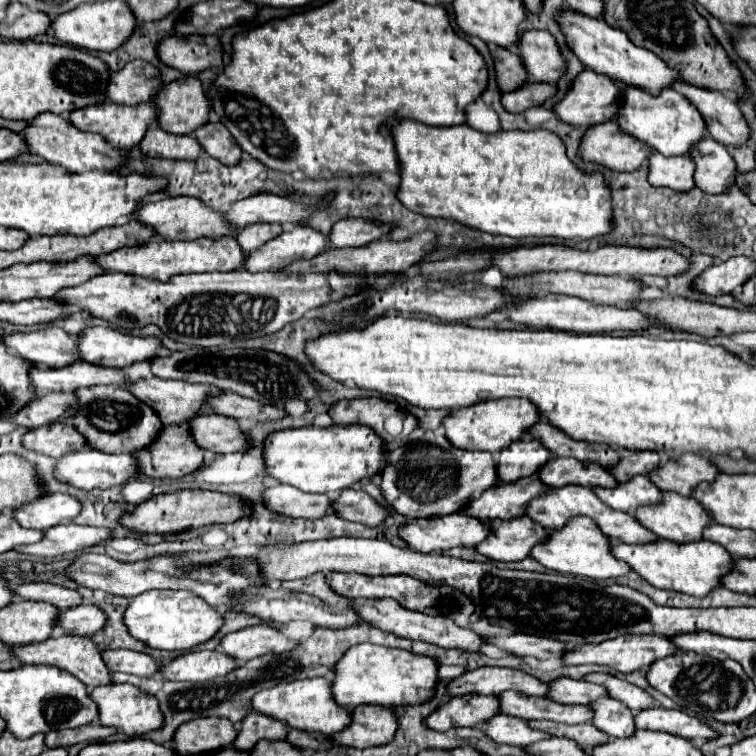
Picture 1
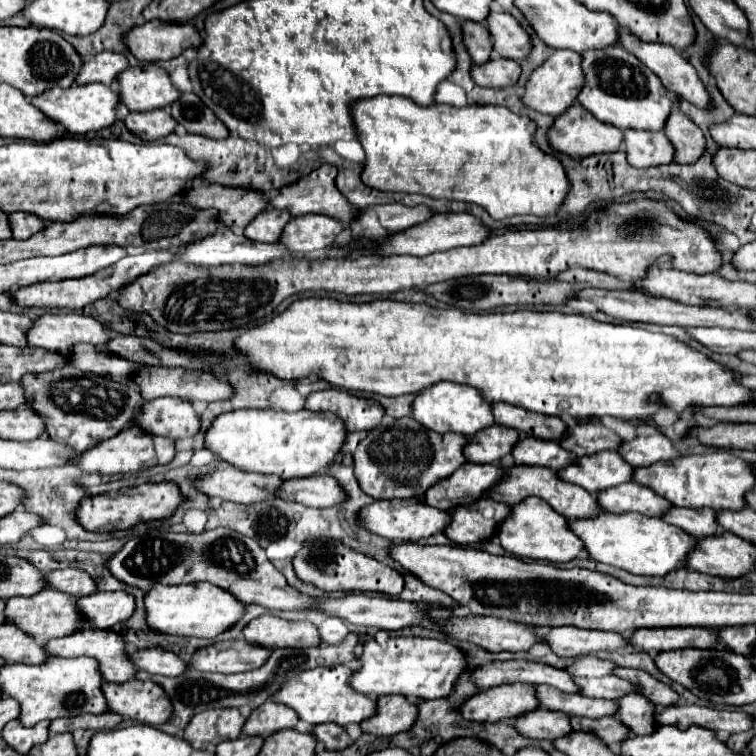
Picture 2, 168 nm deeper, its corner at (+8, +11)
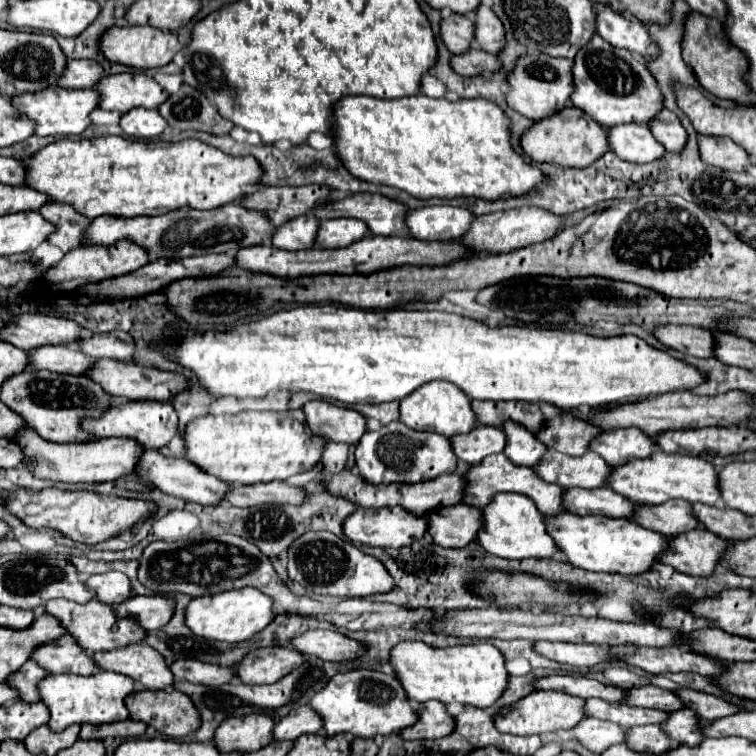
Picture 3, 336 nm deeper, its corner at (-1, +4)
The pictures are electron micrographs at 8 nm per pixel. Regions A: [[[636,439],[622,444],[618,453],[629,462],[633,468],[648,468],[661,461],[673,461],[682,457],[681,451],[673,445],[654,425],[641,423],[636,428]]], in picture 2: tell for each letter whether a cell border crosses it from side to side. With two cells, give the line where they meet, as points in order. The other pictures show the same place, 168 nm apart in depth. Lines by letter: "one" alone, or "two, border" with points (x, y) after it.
A: one

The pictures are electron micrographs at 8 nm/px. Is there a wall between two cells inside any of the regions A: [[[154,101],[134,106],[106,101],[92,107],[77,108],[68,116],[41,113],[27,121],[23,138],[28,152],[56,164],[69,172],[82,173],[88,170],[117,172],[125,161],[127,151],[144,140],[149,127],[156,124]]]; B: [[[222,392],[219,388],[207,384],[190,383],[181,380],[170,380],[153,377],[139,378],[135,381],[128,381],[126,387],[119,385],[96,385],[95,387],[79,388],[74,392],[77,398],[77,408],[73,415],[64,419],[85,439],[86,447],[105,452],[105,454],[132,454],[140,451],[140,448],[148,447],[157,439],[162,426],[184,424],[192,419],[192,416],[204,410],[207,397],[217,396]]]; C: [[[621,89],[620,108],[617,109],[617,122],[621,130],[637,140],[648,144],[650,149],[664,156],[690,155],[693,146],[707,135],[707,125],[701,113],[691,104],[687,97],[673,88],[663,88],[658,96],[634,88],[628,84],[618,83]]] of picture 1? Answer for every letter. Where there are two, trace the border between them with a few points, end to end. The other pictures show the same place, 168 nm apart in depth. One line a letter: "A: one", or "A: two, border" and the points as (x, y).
A: two, border (67, 116), (78, 129), (98, 134), (115, 147), (126, 151)
B: two, border (125, 389), (143, 401), (156, 414), (163, 425)
C: one

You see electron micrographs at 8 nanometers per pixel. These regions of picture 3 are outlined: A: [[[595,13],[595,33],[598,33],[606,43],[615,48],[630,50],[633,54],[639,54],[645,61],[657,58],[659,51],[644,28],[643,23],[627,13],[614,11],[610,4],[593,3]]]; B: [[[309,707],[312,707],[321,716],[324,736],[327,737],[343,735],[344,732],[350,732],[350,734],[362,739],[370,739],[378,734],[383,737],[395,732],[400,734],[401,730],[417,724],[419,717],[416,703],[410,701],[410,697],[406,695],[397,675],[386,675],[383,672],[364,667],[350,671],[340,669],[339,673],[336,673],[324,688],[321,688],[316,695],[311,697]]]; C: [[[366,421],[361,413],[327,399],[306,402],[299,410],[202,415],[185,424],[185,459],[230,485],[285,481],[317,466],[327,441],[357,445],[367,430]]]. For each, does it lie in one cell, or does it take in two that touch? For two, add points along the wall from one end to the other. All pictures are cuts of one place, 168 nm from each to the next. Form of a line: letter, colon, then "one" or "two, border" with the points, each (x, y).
A: one
B: one
C: two, border (301, 408), (309, 429), (326, 441)

